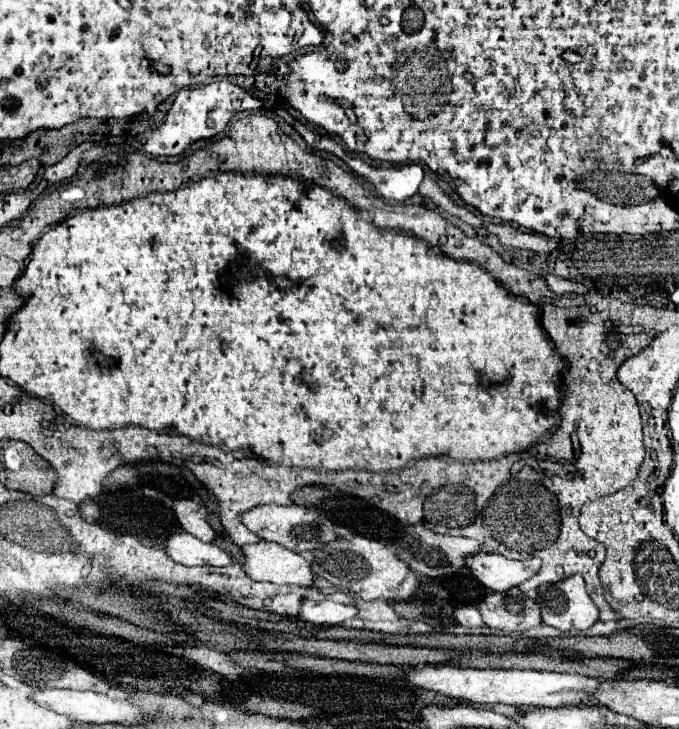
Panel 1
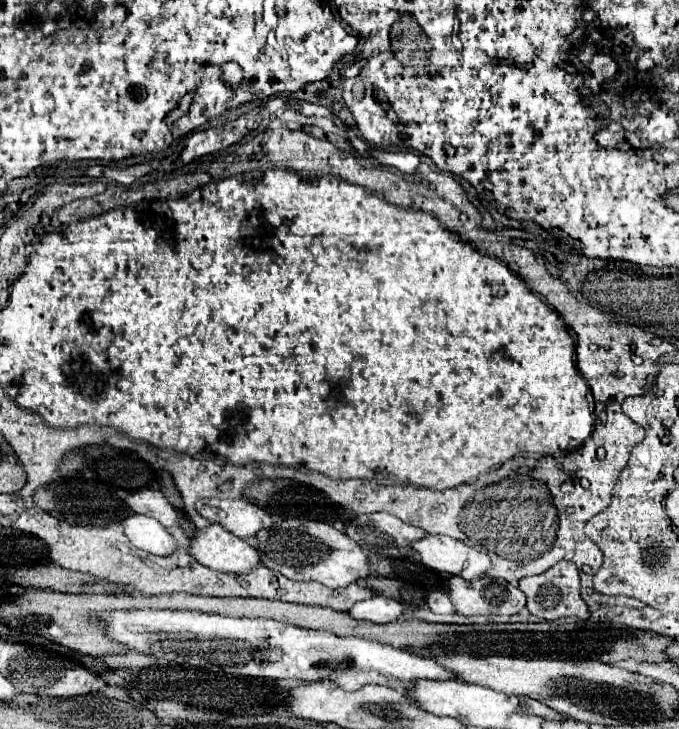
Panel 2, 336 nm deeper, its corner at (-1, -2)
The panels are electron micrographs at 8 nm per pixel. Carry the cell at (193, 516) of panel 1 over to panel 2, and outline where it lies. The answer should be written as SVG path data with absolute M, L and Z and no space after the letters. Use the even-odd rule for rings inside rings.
M140 489L140 491L134 491L126 499L126 503L128 503L128 507L134 513L142 513L142 515L154 517L164 527L180 525L182 515L168 503L168 499L164 497L162 491L156 491L156 489Z

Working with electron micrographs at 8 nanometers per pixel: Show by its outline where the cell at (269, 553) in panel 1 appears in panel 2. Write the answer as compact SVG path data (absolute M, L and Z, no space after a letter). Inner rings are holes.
M218 523L198 531L190 543L190 555L214 571L234 575L250 573L260 565L260 553L256 553L248 541L228 533L228 529Z

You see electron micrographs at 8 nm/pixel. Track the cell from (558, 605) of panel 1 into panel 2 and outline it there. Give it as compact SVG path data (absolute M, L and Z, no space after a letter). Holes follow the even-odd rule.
M558 561L554 567L550 567L548 571L534 575L534 577L524 577L520 581L520 589L524 591L524 595L528 597L528 611L532 615L538 615L546 621L554 621L566 615L576 615L580 619L588 619L590 611L584 603L584 599L580 597L580 575L576 565L568 563L568 561Z

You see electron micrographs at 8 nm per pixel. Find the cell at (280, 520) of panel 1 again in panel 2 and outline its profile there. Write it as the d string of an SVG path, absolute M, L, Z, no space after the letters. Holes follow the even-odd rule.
M202 499L196 503L196 509L208 521L224 525L224 529L242 539L254 537L260 529L272 529L276 525L268 511L246 499Z

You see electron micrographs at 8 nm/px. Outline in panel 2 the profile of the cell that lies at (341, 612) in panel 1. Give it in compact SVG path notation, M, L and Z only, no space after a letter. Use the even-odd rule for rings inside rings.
M374 595L366 601L358 601L348 611L350 617L356 617L360 621L372 621L372 623L390 623L402 617L402 605L398 601L392 601L382 595Z

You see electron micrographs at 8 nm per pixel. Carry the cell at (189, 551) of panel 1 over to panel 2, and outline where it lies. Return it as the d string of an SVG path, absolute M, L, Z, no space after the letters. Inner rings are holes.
M130 515L122 521L124 533L132 541L134 547L168 557L178 549L178 541L168 533L166 527L162 527L156 519L146 515Z

